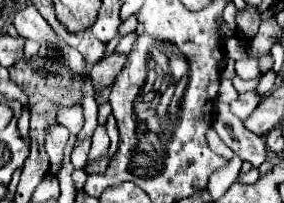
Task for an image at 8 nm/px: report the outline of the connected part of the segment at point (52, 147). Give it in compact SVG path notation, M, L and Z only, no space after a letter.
M51 127L49 135L45 139L45 149L49 155L49 171L45 173L45 179L51 179L57 175L63 155L65 155L65 145L69 141L69 131L65 127Z

